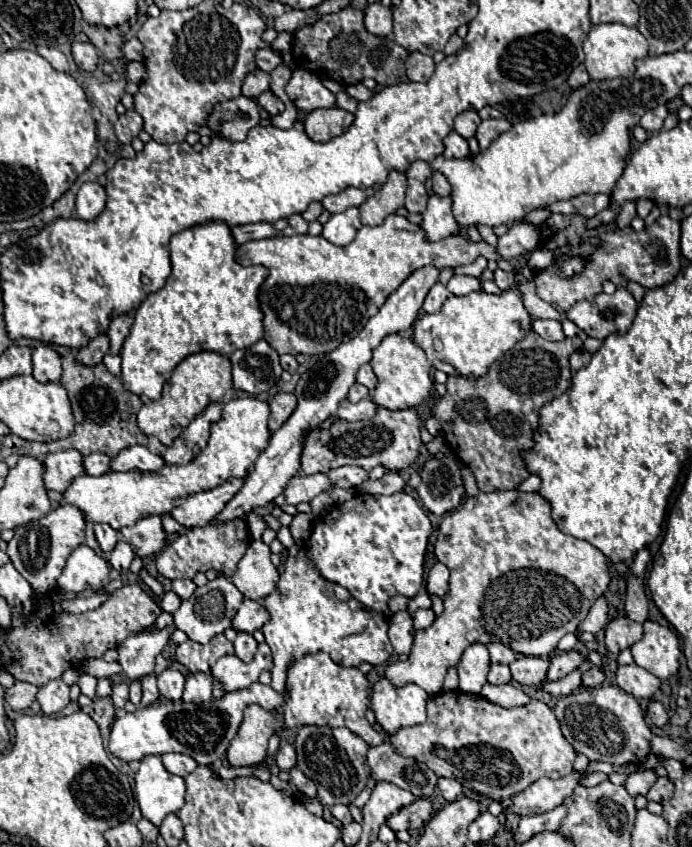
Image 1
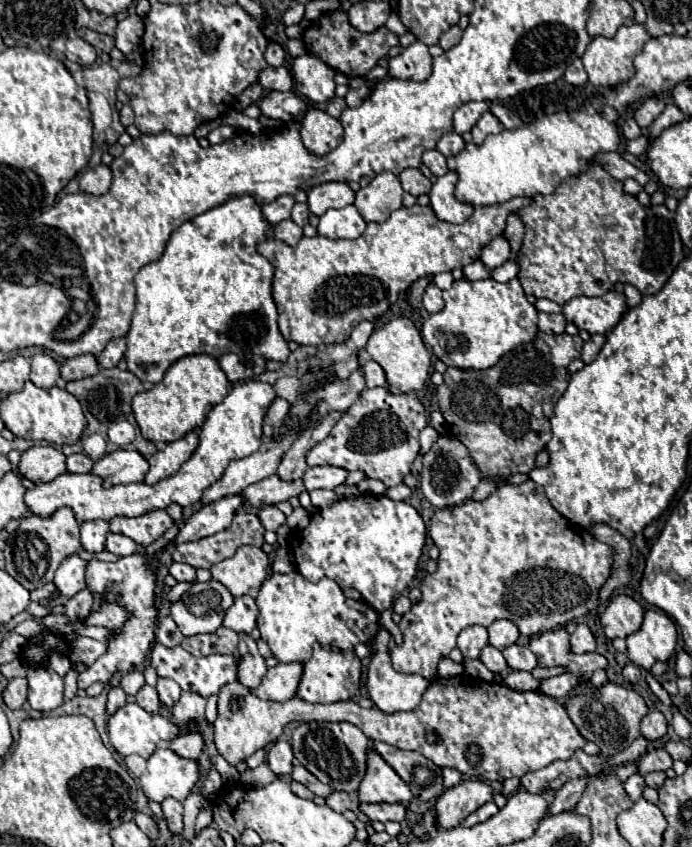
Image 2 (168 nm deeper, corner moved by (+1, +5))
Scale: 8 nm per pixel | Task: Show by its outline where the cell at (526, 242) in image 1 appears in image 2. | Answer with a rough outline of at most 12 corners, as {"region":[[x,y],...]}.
{"region":[[494,237],[480,261],[494,271],[510,259],[510,241]]}

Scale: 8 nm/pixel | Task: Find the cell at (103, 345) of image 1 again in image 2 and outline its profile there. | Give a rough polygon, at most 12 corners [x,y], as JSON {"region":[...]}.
{"region":[[90,353],[66,359],[60,367],[64,383],[100,371]]}

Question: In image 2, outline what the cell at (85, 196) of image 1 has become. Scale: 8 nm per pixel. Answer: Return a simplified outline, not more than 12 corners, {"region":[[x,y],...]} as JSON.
{"region":[[98,165],[80,175],[80,191],[104,195],[112,171]]}

